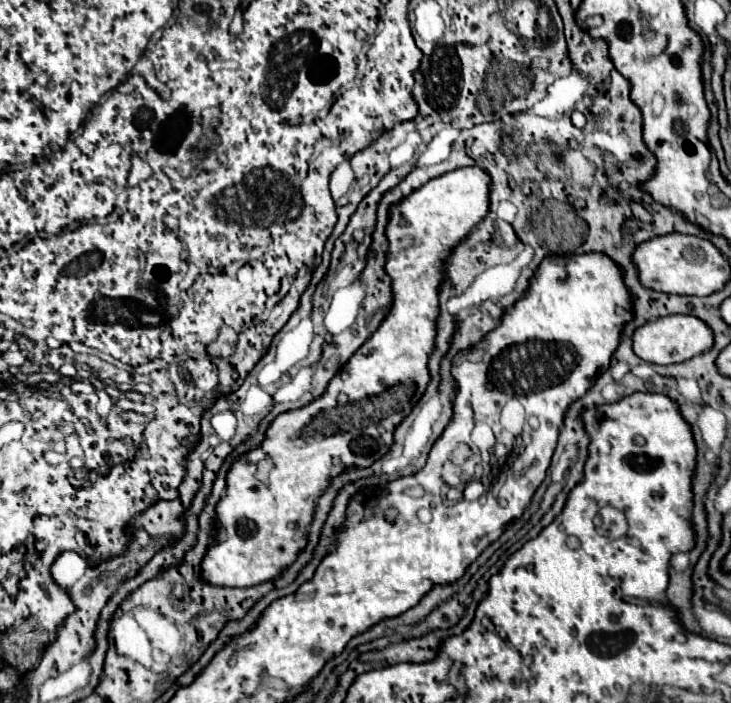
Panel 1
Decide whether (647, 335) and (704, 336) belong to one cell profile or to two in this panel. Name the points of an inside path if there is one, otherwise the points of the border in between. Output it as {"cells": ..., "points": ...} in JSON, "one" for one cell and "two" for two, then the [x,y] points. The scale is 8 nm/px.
{"cells":"one","points":[[675,341]]}

